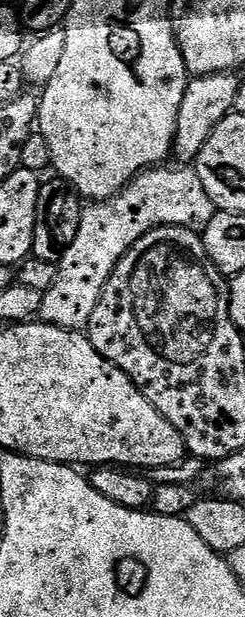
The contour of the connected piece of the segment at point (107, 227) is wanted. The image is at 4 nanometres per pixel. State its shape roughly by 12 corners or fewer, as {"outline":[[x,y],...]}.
{"outline":[[197,169],[143,171],[89,203],[42,298],[46,325],[85,331],[119,260],[218,209]]}

